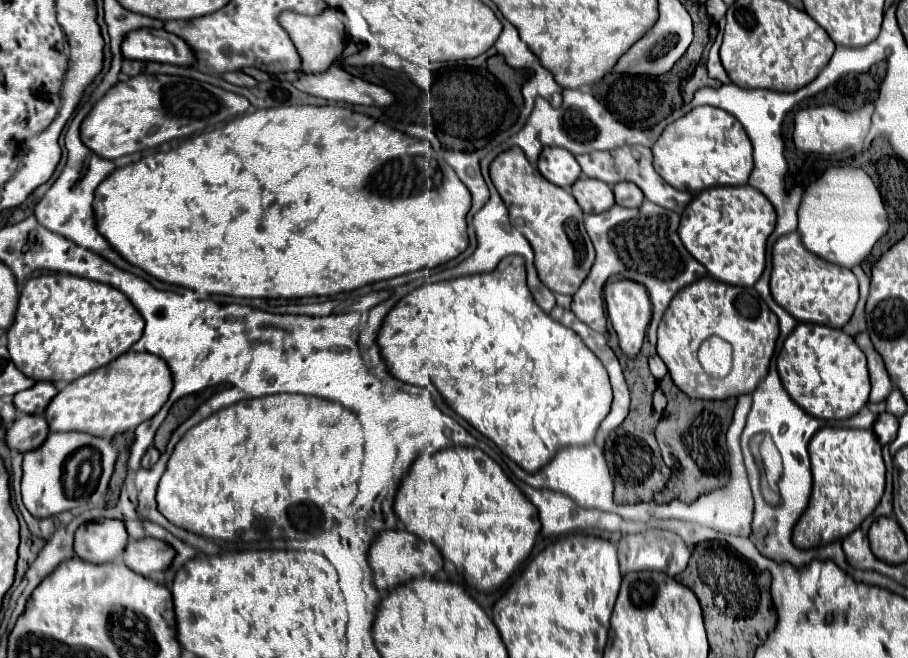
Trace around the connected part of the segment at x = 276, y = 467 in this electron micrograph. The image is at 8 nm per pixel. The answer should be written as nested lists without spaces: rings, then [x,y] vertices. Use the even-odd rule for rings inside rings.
[[[288,393],[240,401],[210,415],[178,441],[158,485],[158,511],[172,525],[208,539],[236,541],[240,533],[246,533],[246,541],[264,537],[310,539],[330,529],[336,517],[346,515],[358,493],[362,453],[362,425],[340,403]]]

